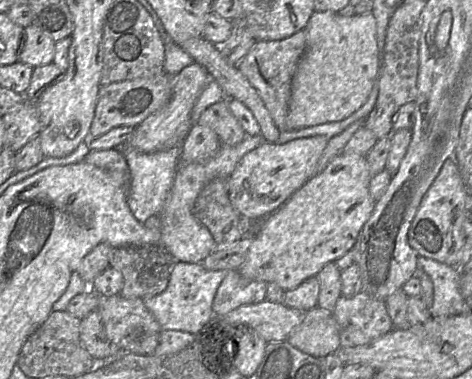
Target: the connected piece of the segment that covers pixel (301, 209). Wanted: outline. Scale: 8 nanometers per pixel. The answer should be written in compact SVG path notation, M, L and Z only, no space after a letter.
M340 154L334 157L284 204L265 216L264 225L253 239L244 263L238 268L241 276L248 280L275 282L284 291L292 290L306 279L316 276L327 263L335 262L345 255L354 246L375 206L375 200L369 194L371 177L365 156Z

